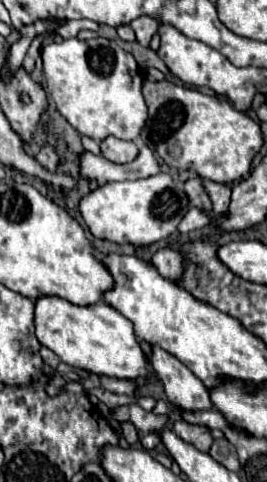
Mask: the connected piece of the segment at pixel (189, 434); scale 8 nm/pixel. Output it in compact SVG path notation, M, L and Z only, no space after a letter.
M176 421L174 423L174 433L178 437L182 437L184 441L192 443L194 447L198 447L200 451L208 451L210 445L214 443L214 437L212 437L212 431L204 425L190 425L186 421Z

